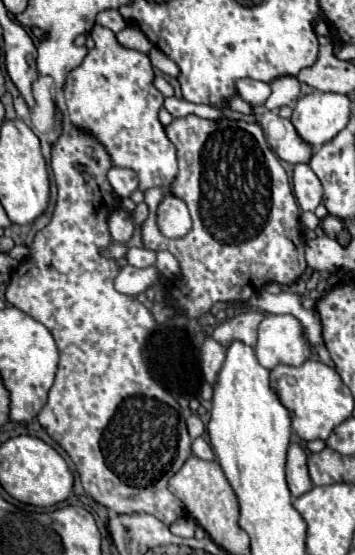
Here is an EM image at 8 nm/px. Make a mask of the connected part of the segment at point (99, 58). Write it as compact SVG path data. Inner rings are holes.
M100 24L92 28L90 36L96 48L92 48L84 62L68 74L64 86L70 124L104 144L114 166L132 168L140 182L138 190L170 190L178 174L176 148L158 120L164 96L154 86L154 70L148 54L122 46L116 34Z

